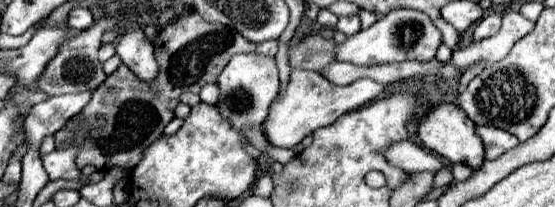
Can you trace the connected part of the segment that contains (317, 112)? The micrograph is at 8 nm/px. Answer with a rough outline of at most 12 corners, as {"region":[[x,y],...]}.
{"region":[[292,70],[270,106],[266,138],[294,148],[304,136],[384,92],[360,78],[336,86]]}

